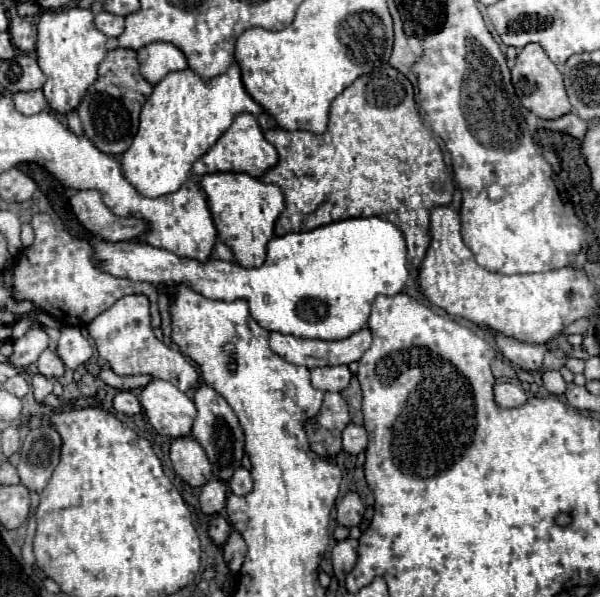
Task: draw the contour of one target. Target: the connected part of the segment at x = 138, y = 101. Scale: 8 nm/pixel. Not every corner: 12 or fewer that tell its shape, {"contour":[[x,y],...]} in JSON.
{"contour":[[109,51],[77,107],[85,137],[123,155],[153,85]]}

